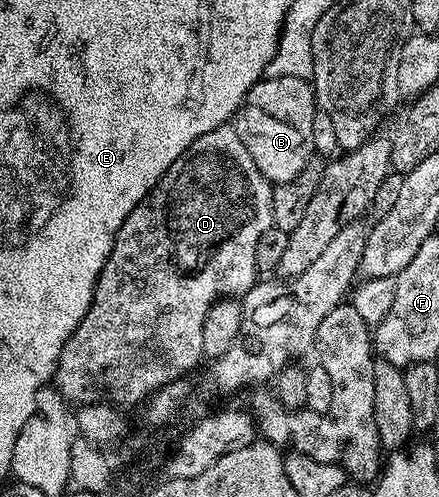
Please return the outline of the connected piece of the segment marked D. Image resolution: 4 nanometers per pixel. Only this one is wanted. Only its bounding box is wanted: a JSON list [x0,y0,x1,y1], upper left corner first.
[53,124,272,407]

